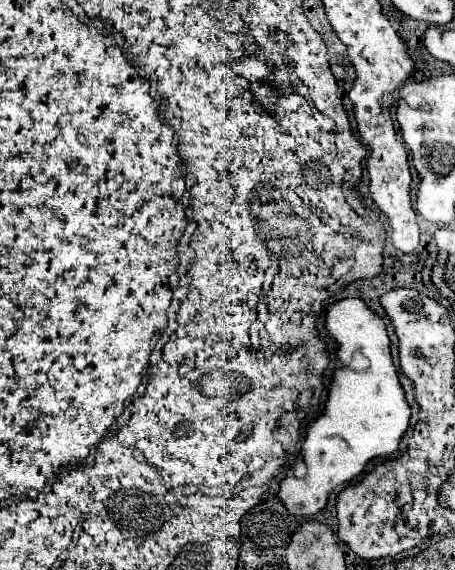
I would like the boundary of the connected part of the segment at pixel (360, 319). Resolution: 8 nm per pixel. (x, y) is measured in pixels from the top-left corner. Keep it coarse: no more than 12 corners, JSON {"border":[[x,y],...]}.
{"border":[[362,298],[328,306],[338,342],[308,474],[278,492],[314,516],[412,418],[384,320]]}

